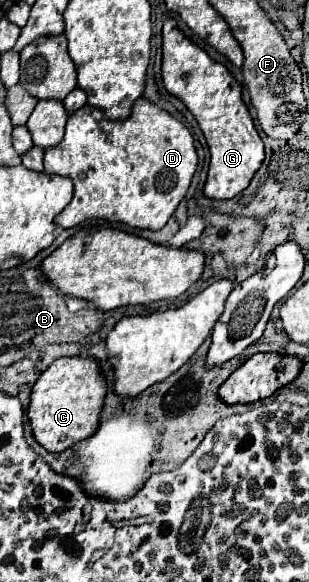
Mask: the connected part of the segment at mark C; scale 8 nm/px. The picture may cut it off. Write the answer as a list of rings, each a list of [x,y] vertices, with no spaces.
[[[61,357],[47,367],[47,371],[37,379],[31,403],[27,409],[29,423],[33,427],[35,439],[47,451],[65,451],[71,445],[87,439],[97,431],[99,415],[107,395],[107,381],[93,357]]]

